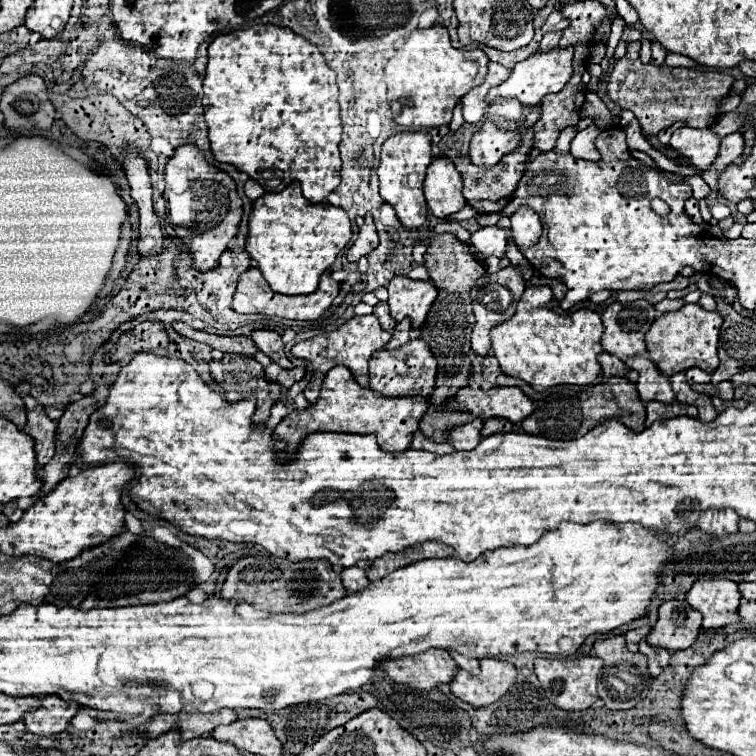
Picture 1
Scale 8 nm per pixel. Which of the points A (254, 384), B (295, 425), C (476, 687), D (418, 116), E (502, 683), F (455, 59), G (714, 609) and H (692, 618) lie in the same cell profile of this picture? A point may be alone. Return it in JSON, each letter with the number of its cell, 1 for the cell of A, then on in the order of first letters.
{"A":1,"B":2,"C":3,"D":4,"E":3,"F":4,"G":5,"H":6}

